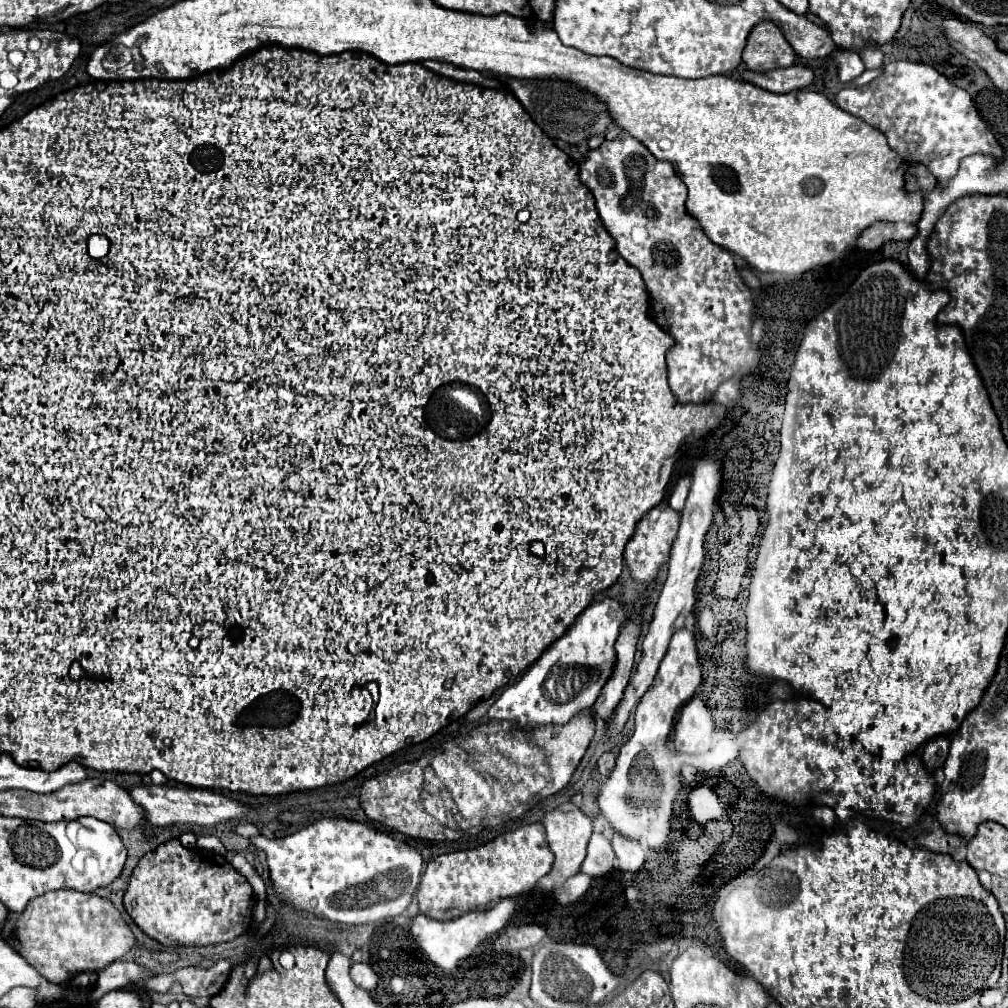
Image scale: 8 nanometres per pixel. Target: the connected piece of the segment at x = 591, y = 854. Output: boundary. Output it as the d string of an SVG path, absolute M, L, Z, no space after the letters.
M593 833L587 847L587 857L583 861L581 871L593 877L601 877L610 873L615 867L615 853L609 837L603 833Z

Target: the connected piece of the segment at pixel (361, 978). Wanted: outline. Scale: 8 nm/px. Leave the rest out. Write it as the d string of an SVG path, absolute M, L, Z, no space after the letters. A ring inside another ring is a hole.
M351 963L351 979L365 991L377 985L377 975L367 963Z

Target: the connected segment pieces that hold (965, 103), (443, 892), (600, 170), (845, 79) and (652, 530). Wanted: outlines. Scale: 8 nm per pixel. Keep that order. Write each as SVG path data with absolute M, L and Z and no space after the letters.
M893 61L869 85L845 87L837 95L837 105L885 133L889 145L907 163L927 165L937 181L951 179L963 155L981 153L997 159L1003 153L987 123L979 117L971 95L923 63Z
M531 823L511 833L499 835L477 849L439 855L429 861L425 875L419 883L419 911L431 919L439 919L439 913L443 913L443 919L451 919L465 915L475 907L487 905L495 899L529 893L535 883L551 871L553 859L555 857L547 847L541 823Z
M621 131L617 139L603 141L599 149L589 151L579 177L595 195L597 211L605 229L615 239L619 255L641 271L651 295L651 315L675 337L675 345L667 351L669 387L675 397L681 403L709 401L709 391L717 391L723 381L731 379L735 373L749 373L755 369L759 365L759 349L751 347L753 295L743 285L731 253L711 243L699 229L699 223L687 215L687 187L677 177L673 165L655 159L643 143L627 135L627 131Z
M835 51L831 55L831 59L839 65L839 79L845 85L849 85L855 77L859 77L865 71L861 57L853 51Z
M667 503L657 505L655 509L647 511L641 521L635 527L633 537L629 539L627 547L625 547L625 563L631 569L631 575L635 579L639 579L641 583L653 583L663 567L663 563L669 559L669 551L673 545L673 539L677 535L679 529L679 513L673 511Z

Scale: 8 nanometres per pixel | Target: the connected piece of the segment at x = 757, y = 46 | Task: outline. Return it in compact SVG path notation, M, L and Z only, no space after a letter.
M757 23L747 37L743 63L751 71L771 71L775 67L791 67L797 61L791 45L775 23Z

